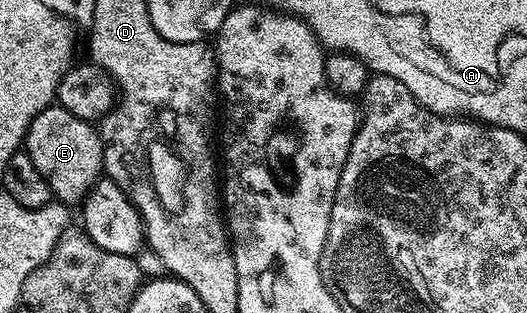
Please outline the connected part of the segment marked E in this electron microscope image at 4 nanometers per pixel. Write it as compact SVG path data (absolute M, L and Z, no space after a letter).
M58 103L33 119L27 129L25 152L33 159L37 171L45 175L52 198L68 207L78 206L103 173L103 144L98 128L90 121L77 119L77 115Z

